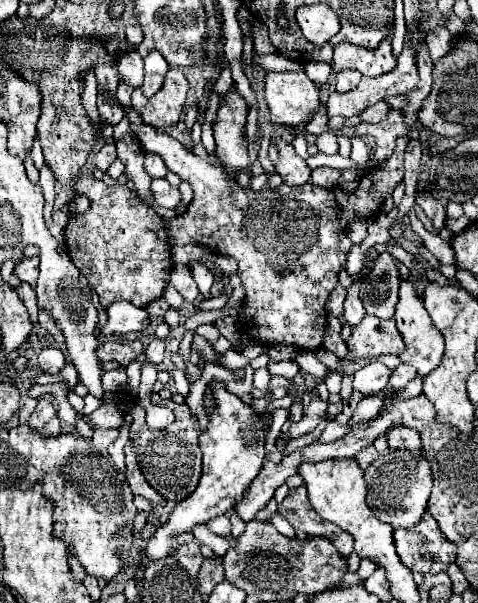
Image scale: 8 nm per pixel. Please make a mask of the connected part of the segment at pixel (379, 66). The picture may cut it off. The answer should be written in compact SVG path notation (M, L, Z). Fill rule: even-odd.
M386 38L376 50L366 50L358 48L354 44L336 44L334 46L334 60L332 60L332 70L340 72L342 68L352 68L362 72L364 76L380 76L390 72L390 68L396 66L396 60L392 56L390 48L390 38Z

